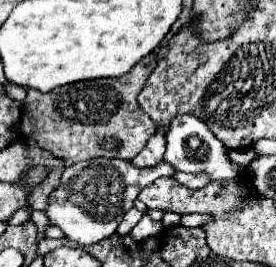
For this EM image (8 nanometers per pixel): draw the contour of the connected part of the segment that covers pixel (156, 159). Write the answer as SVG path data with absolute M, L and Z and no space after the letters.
M156 132L156 134L148 140L146 148L132 160L132 164L138 166L138 168L150 168L150 166L156 166L156 164L160 164L160 162L164 160L164 152L166 152L166 146L164 146L164 134Z

